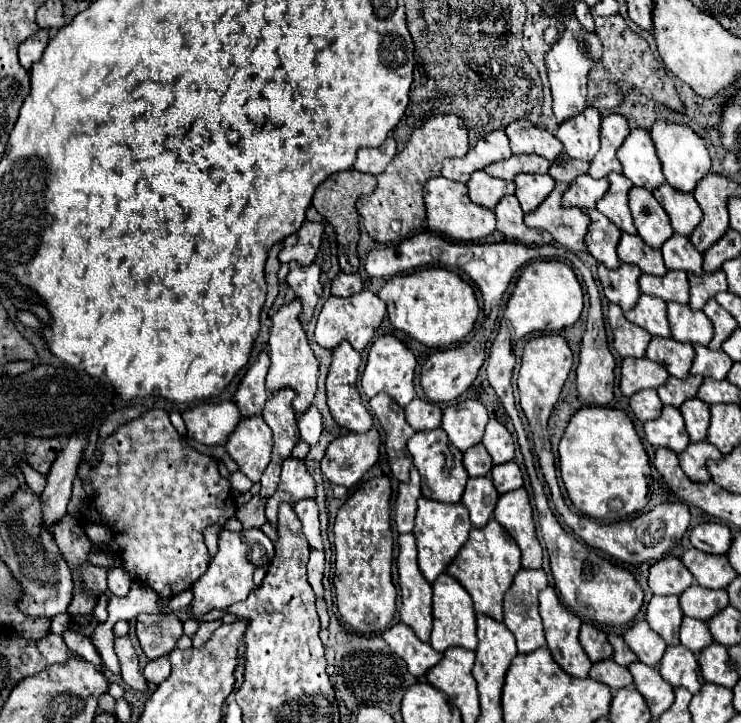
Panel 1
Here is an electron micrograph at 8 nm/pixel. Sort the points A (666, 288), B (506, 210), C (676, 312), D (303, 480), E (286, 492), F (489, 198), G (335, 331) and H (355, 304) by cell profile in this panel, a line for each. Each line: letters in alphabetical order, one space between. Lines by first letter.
A
B
C
D E
F
G H

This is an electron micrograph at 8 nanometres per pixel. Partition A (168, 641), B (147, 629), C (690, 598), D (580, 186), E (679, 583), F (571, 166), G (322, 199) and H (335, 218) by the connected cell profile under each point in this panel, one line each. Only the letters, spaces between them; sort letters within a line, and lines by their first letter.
A B
C
D
E
F
G H

